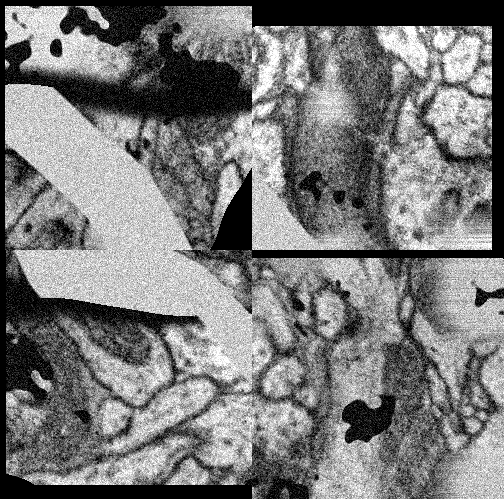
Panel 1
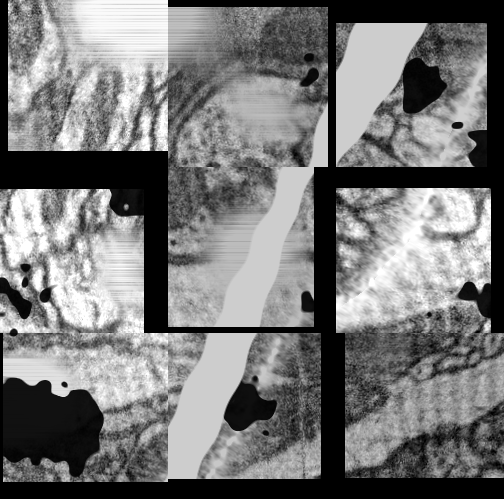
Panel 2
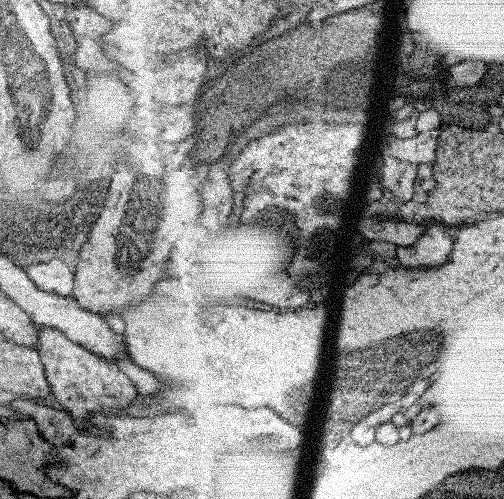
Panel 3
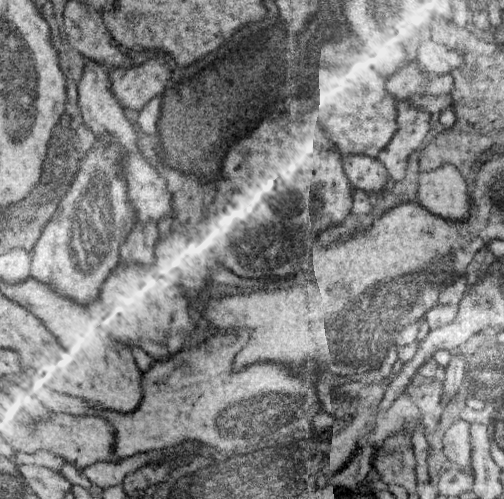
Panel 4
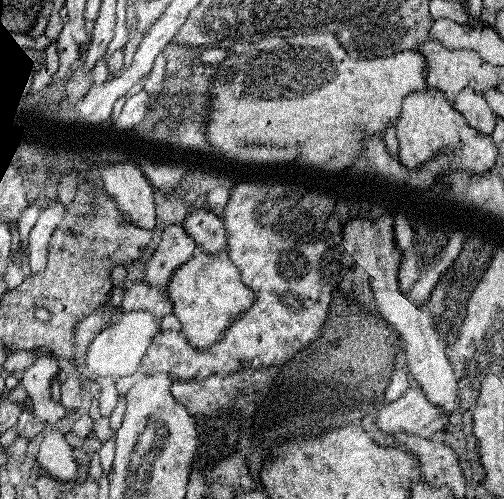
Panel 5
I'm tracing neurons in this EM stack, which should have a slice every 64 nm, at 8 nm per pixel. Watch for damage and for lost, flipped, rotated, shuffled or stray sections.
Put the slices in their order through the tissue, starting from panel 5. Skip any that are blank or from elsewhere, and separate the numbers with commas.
5, 4, 1, 3, 2

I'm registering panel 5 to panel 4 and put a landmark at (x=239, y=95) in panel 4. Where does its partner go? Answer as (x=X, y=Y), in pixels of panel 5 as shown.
(x=300, y=399)

